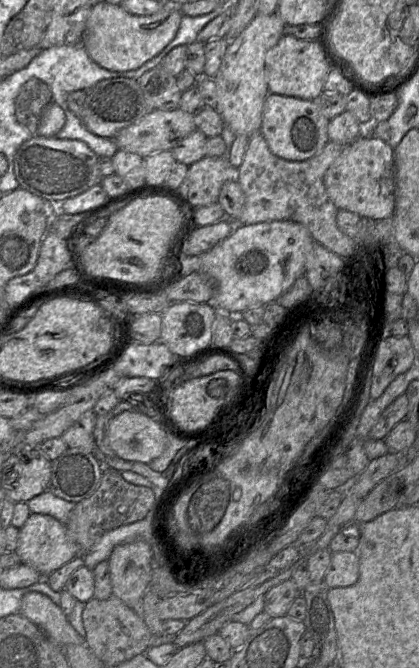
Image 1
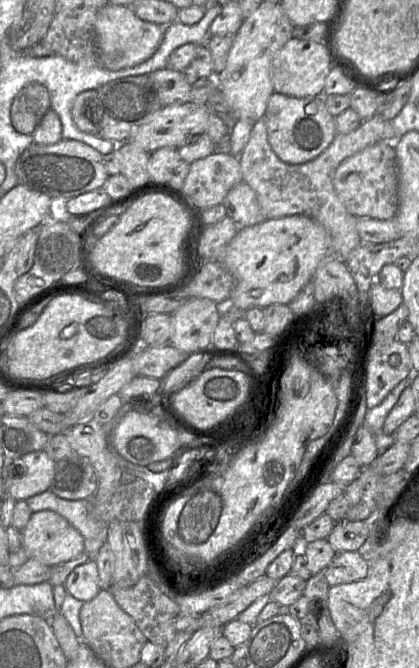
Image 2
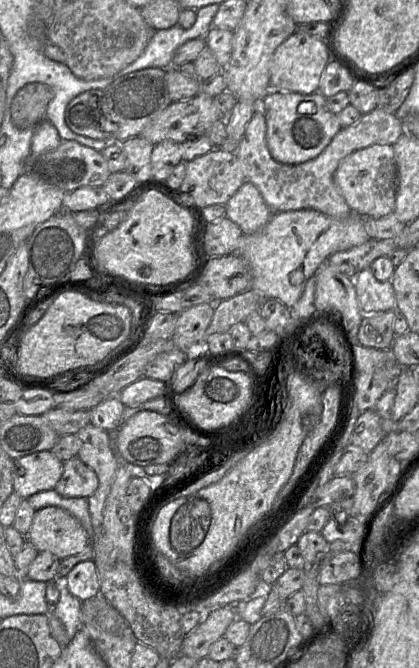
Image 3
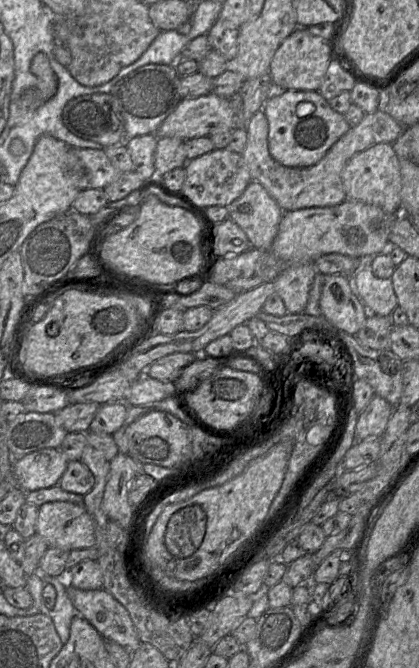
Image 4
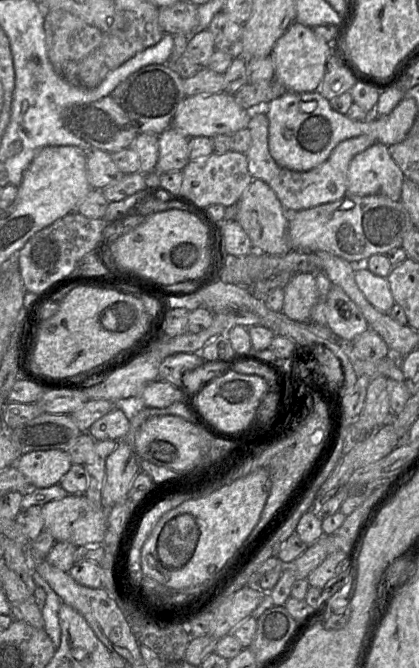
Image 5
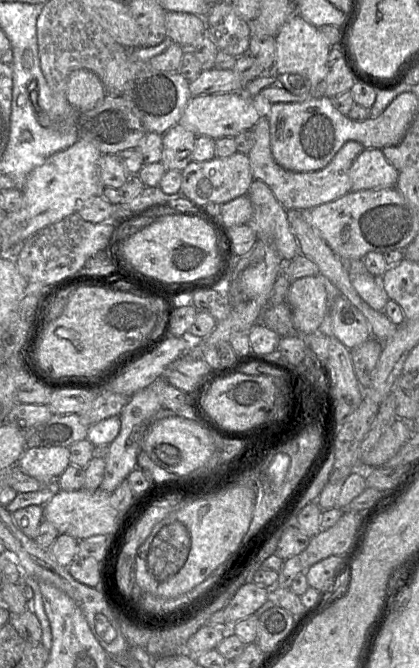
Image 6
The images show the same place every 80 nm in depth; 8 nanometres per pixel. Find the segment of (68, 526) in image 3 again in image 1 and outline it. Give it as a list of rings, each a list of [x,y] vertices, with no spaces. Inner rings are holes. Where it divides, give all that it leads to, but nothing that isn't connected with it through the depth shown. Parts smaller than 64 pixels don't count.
[[[33,514],[20,529],[15,550],[21,562],[38,571],[43,578],[80,555],[80,548],[68,534],[67,527],[49,515]]]

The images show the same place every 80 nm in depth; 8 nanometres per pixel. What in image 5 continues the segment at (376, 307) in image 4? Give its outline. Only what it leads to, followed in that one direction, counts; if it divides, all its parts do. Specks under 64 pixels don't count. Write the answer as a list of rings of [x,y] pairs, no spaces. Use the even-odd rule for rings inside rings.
[[[364,265],[356,266],[354,277],[367,301],[380,312],[388,313],[395,301],[387,278],[374,275]]]

